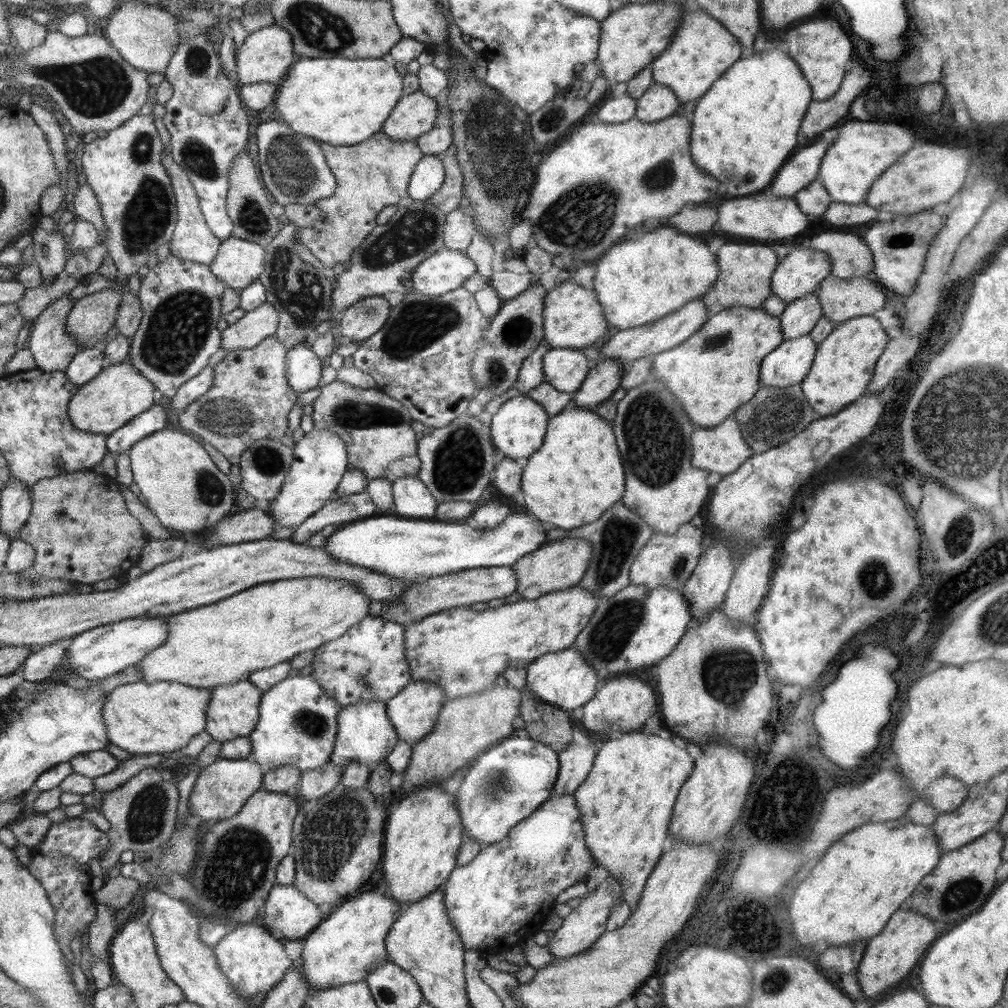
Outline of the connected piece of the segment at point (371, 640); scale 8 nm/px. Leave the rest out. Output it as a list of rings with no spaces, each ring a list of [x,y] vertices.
[[[368,615],[364,621],[352,626],[341,638],[320,646],[314,652],[312,673],[309,675],[336,699],[343,709],[369,700],[386,702],[396,696],[412,680],[412,670],[406,659],[405,627],[386,621],[381,616]]]

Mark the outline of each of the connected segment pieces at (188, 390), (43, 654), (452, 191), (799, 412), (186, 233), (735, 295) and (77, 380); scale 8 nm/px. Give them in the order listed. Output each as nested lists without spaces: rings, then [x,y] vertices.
[[[206,365],[200,374],[187,380],[179,386],[174,397],[171,398],[170,406],[176,415],[180,415],[187,409],[187,406],[200,398],[213,383],[214,369]]]
[[[58,645],[44,646],[42,649],[34,650],[22,662],[24,681],[37,683],[46,681],[54,672],[57,672],[65,654],[66,650]]]
[[[453,145],[442,155],[441,160],[445,169],[445,180],[430,200],[439,210],[450,214],[458,209],[462,202],[464,175],[460,170],[459,158]]]
[[[798,383],[786,388],[761,386],[746,404],[737,408],[733,417],[739,422],[741,437],[757,454],[786,443],[821,416],[809,405]]]
[[[164,149],[164,152],[162,152],[162,163],[164,164],[164,169],[168,171],[170,179],[172,179],[171,185],[177,205],[177,223],[169,242],[171,254],[182,260],[191,260],[192,262],[209,266],[218,254],[221,240],[208,228],[205,218],[202,215],[194,187],[184,172],[182,172],[182,168],[170,158],[169,150]]]
[[[740,240],[726,241],[715,257],[720,268],[718,277],[712,288],[701,297],[710,316],[729,306],[758,308],[772,294],[771,277],[779,264],[775,246]]]
[[[99,345],[78,351],[64,371],[68,380],[80,387],[100,374],[106,364],[102,346]]]

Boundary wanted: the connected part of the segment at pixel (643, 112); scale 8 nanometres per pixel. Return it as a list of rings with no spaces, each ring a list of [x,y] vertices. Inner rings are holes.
[[[653,82],[637,99],[635,118],[642,122],[658,122],[681,111],[681,104],[672,89]]]

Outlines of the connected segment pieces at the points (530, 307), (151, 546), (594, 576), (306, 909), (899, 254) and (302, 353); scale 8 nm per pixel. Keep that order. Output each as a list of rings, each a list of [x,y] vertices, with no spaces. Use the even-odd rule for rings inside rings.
[[[538,280],[520,296],[505,301],[493,316],[482,346],[472,358],[471,375],[479,396],[491,399],[514,388],[522,363],[544,341],[543,310],[546,293]]]
[[[184,539],[148,540],[147,544],[143,546],[135,572],[147,573],[155,566],[182,558],[184,548],[186,548]]]
[[[620,500],[590,524],[572,530],[546,526],[545,534],[547,534],[546,544],[563,538],[583,538],[591,544],[592,558],[578,585],[595,594],[597,598],[606,599],[629,585],[629,568],[638,556],[640,549],[654,534],[654,530],[647,522],[644,522],[643,518],[639,517],[639,514],[624,506]]]
[[[276,884],[265,900],[262,924],[285,941],[305,938],[322,921],[321,908],[293,885]]]
[[[914,214],[914,216],[898,216],[892,222],[878,222],[863,232],[863,241],[870,247],[874,274],[881,286],[885,286],[900,297],[913,294],[917,280],[924,272],[925,258],[936,232],[945,225],[944,216],[938,214]],[[876,228],[876,230],[874,230]]]
[[[306,343],[297,344],[287,351],[287,381],[297,392],[318,387],[322,374],[321,360]]]

